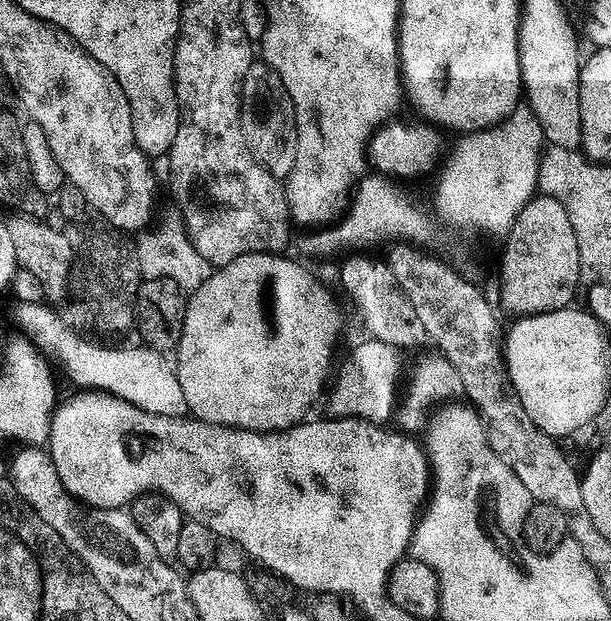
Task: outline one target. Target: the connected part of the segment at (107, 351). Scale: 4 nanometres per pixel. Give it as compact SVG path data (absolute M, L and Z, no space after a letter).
M46 302L31 303L27 307L27 316L20 321L19 327L33 339L42 352L51 350L50 358L59 359L63 371L79 389L108 391L129 401L135 407L149 413L165 417L187 415L185 393L181 393L181 381L177 377L172 360L164 352L154 351L146 345L133 347L104 347L102 342L92 341L79 335L63 323L63 316Z

